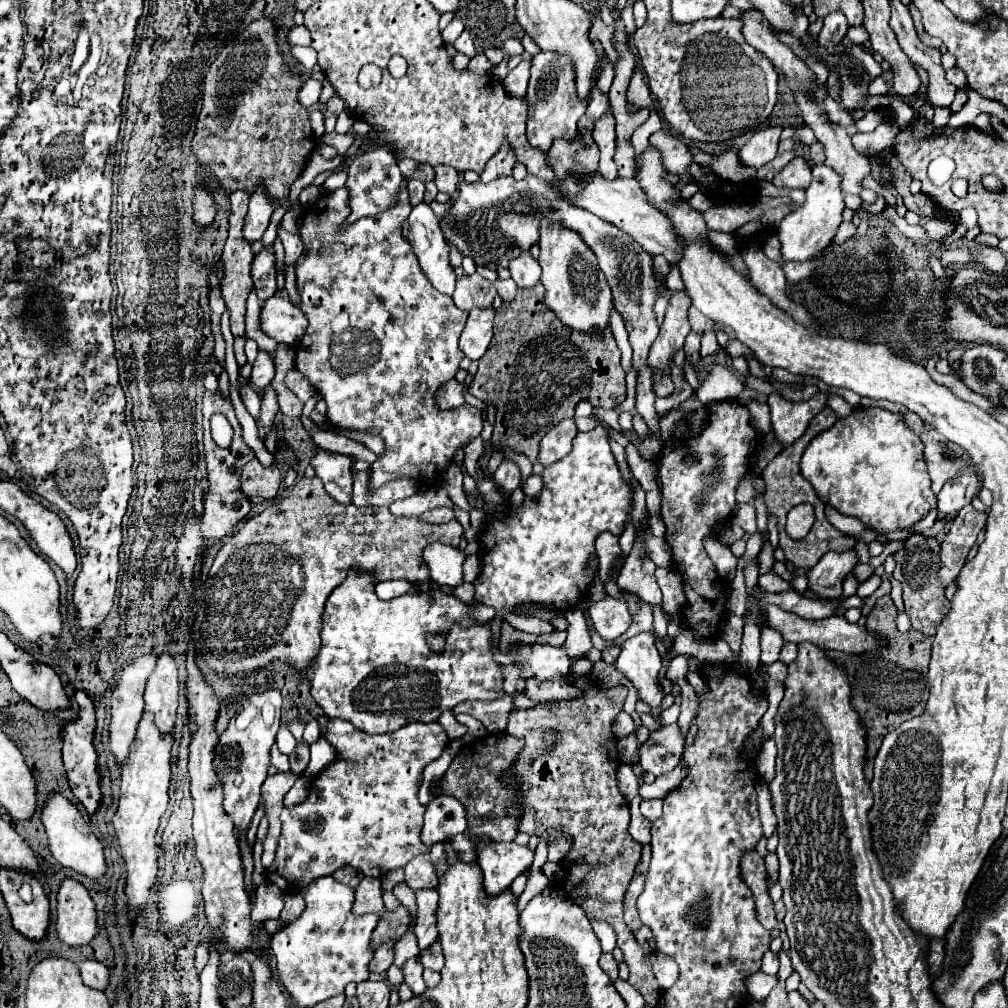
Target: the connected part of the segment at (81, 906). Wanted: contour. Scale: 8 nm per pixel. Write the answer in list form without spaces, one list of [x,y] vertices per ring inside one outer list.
[[[65,877],[57,891],[55,931],[67,945],[87,945],[95,933],[95,905],[87,889],[73,877]]]

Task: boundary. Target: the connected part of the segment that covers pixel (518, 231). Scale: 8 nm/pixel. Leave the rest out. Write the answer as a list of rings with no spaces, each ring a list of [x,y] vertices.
[[[505,177],[501,181],[483,183],[463,183],[459,187],[459,195],[451,207],[451,211],[441,217],[441,229],[447,241],[451,241],[463,255],[471,255],[477,265],[489,269],[507,269],[509,261],[519,257],[521,251],[529,251],[535,243],[539,243],[539,227],[541,221],[549,219],[555,225],[571,229],[581,235],[581,239],[589,245],[589,249],[597,255],[599,267],[607,277],[607,283],[613,291],[615,309],[623,317],[629,343],[633,347],[633,369],[637,371],[637,395],[635,409],[647,423],[649,431],[659,429],[659,417],[655,411],[655,391],[653,391],[653,371],[647,365],[647,353],[653,341],[659,335],[659,323],[655,317],[655,301],[657,301],[657,283],[651,271],[651,255],[627,233],[617,229],[615,225],[603,221],[601,217],[583,211],[563,197],[539,177],[525,177],[523,181],[513,181],[513,177]]]

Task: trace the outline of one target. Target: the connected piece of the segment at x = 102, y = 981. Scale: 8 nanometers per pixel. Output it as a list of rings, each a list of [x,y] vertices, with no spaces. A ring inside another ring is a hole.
[[[83,959],[77,963],[77,969],[81,973],[81,979],[85,985],[91,985],[93,989],[103,989],[109,979],[109,969],[95,961],[95,959]]]

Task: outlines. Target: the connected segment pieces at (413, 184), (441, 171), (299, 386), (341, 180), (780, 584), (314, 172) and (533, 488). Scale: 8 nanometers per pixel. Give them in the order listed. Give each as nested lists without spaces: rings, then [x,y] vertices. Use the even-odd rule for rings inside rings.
[[[411,179],[411,181],[407,183],[407,189],[409,189],[409,199],[411,199],[411,205],[417,205],[417,203],[421,203],[421,199],[423,199],[423,191],[425,191],[425,185],[423,185],[423,181]]]
[[[437,165],[435,167],[435,183],[437,183],[439,191],[453,195],[459,187],[459,173],[449,165]]]
[[[297,369],[287,371],[285,385],[287,385],[287,388],[293,391],[303,403],[305,403],[307,399],[311,399],[313,393],[315,393],[315,389],[311,389],[311,383],[307,381],[307,377],[303,377]]]
[[[331,173],[327,179],[325,179],[325,183],[323,183],[323,187],[325,187],[325,191],[327,193],[333,193],[335,189],[339,189],[339,187],[343,187],[345,185],[345,177],[347,173]]]
[[[768,572],[758,577],[758,585],[764,590],[771,593],[780,593],[787,590],[792,590],[792,586],[789,582],[783,580],[774,572]]]
[[[313,153],[313,155],[311,155],[311,161],[307,163],[307,169],[305,169],[303,175],[299,177],[299,181],[295,181],[295,183],[291,185],[291,193],[289,193],[289,199],[287,199],[289,207],[295,207],[295,205],[299,203],[299,193],[301,193],[301,189],[307,187],[311,181],[315,181],[315,177],[317,177],[319,173],[323,173],[323,171],[333,171],[333,169],[339,167],[342,162],[343,157],[341,157],[341,155],[335,157],[333,161],[325,161],[319,153]]]
[[[531,475],[531,477],[523,483],[523,493],[525,493],[527,497],[537,497],[537,495],[541,493],[541,489],[543,489],[543,481],[541,481],[539,475]]]

